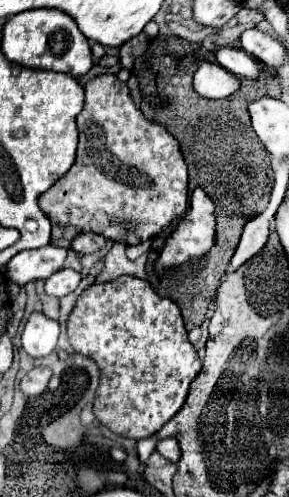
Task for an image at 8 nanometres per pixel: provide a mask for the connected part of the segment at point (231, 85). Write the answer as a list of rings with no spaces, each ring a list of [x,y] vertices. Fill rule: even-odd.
[[[204,62],[194,73],[194,91],[206,99],[222,99],[240,87],[240,77],[227,72],[218,63]]]

